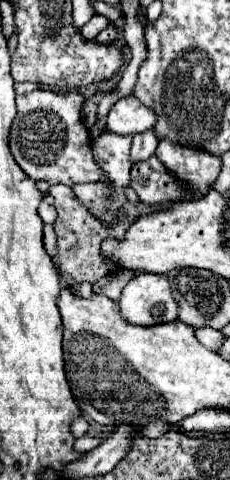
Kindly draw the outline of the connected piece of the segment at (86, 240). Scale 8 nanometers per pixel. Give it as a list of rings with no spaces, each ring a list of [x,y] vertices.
[[[50,186],[48,190],[54,198],[56,198],[56,222],[54,222],[54,232],[56,232],[56,268],[60,274],[68,274],[76,284],[82,282],[90,282],[96,284],[102,276],[118,270],[118,266],[114,264],[114,260],[104,258],[100,244],[102,240],[114,238],[114,240],[124,240],[130,224],[136,222],[136,218],[144,216],[144,214],[152,214],[152,212],[160,212],[160,210],[170,210],[174,206],[174,202],[164,202],[164,204],[144,204],[144,202],[126,202],[122,206],[122,214],[116,214],[116,222],[114,224],[104,224],[100,218],[96,218],[86,206],[80,204],[80,200],[76,198],[74,190],[70,186]]]

